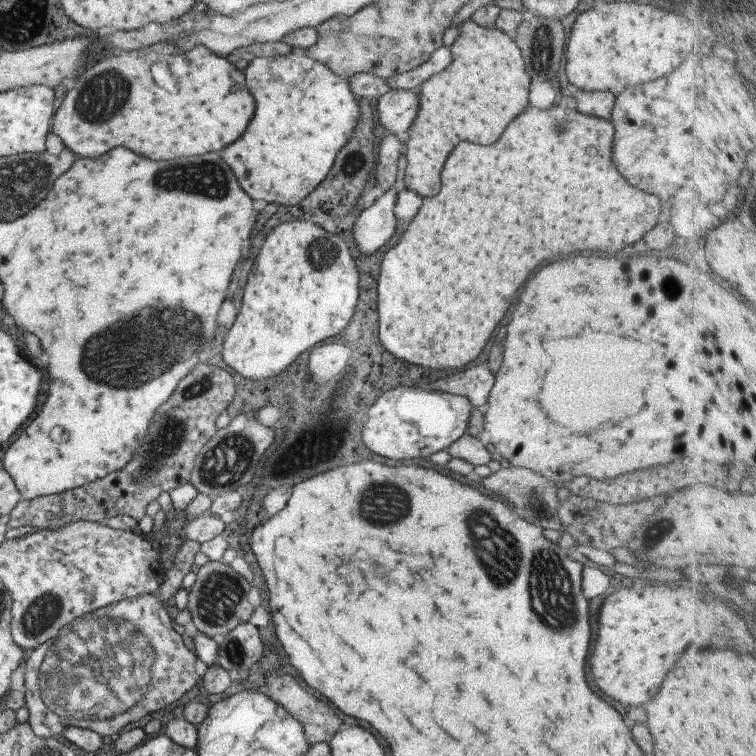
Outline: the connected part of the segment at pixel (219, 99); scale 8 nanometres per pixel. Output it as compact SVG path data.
M167 42L103 57L85 66L69 84L61 105L52 116L50 132L59 136L63 146L75 157L83 158L95 158L115 146L123 146L149 160L217 152L241 136L253 114L253 98L245 90L243 74L231 64L206 48L181 51Z

